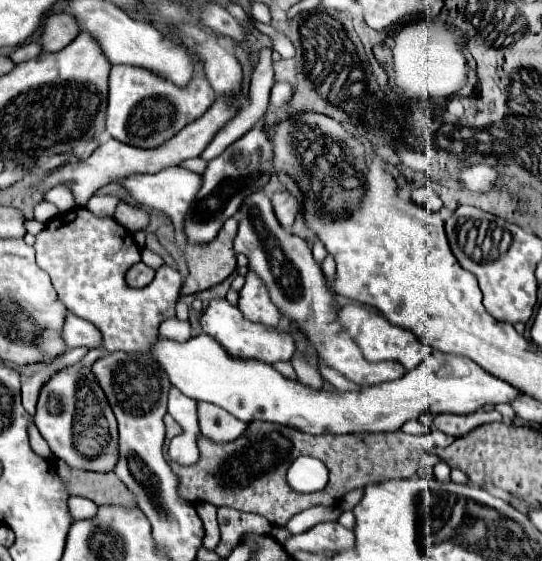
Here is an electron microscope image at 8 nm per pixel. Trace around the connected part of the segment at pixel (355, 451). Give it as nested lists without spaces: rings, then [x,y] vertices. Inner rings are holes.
[[[261,420],[249,422],[243,436],[229,444],[217,444],[213,440],[205,440],[205,436],[197,438],[201,458],[195,466],[179,466],[169,460],[171,470],[179,478],[179,494],[189,502],[206,502],[220,506],[229,506],[241,512],[255,512],[265,516],[275,526],[285,526],[297,512],[303,512],[311,506],[335,506],[341,498],[361,488],[361,480],[389,480],[389,478],[413,478],[419,472],[417,458],[421,454],[437,452],[437,446],[431,438],[411,436],[405,432],[359,432],[359,434],[305,434],[301,430],[293,430],[283,424],[269,424]],[[299,456],[315,456],[329,468],[329,482],[321,492],[299,494],[285,482],[287,468]],[[219,474],[227,480],[225,486],[220,482]]]

